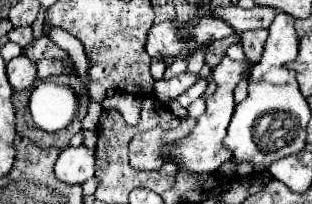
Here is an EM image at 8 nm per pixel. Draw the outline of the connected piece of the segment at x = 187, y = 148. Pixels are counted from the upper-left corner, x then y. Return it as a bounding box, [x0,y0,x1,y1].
[171,56,247,174]

